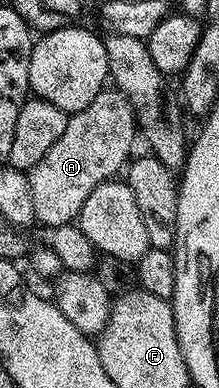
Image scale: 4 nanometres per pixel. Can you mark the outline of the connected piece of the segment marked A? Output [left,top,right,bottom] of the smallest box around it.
[27,87,137,229]

